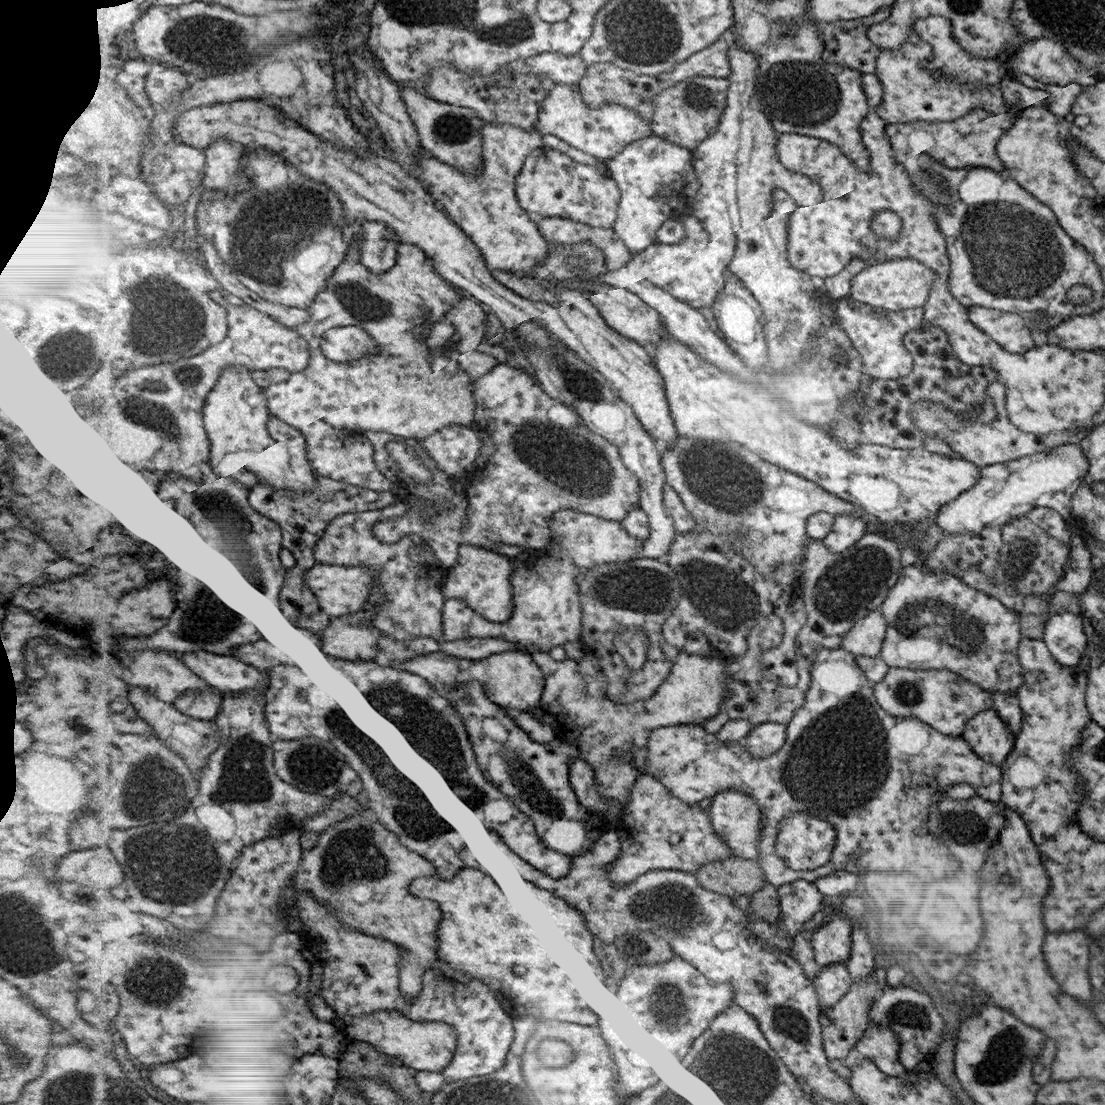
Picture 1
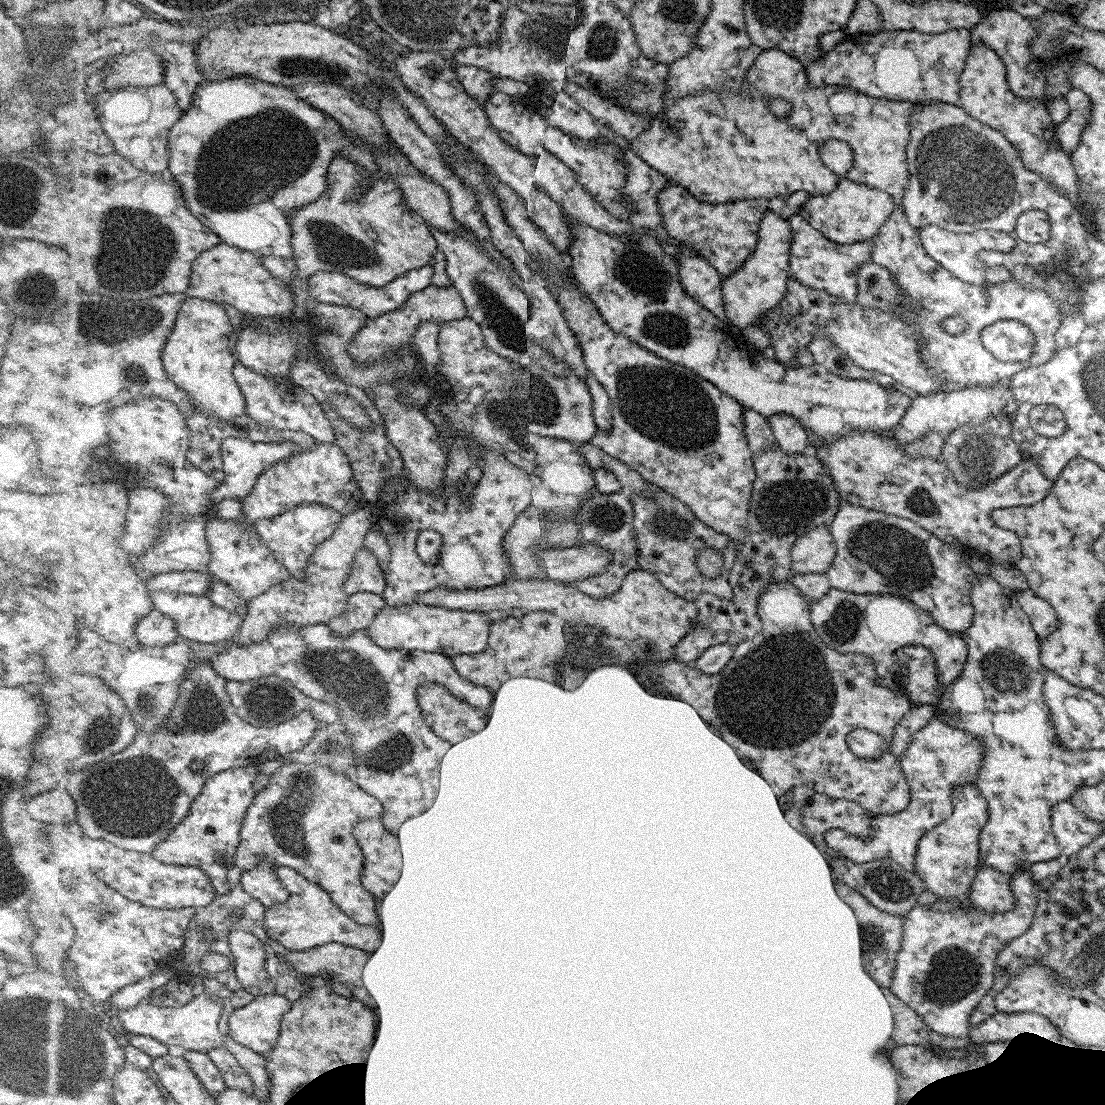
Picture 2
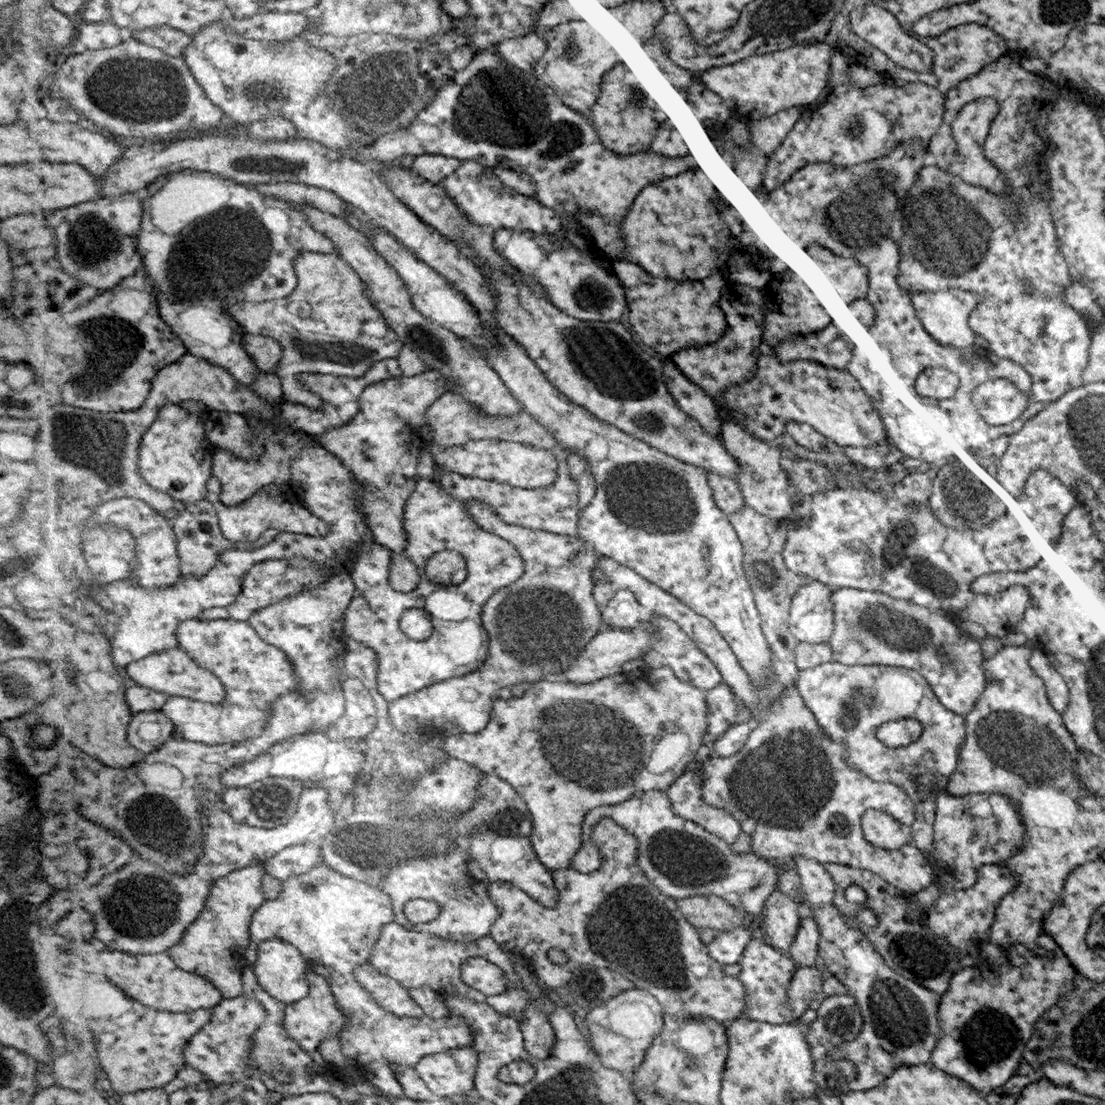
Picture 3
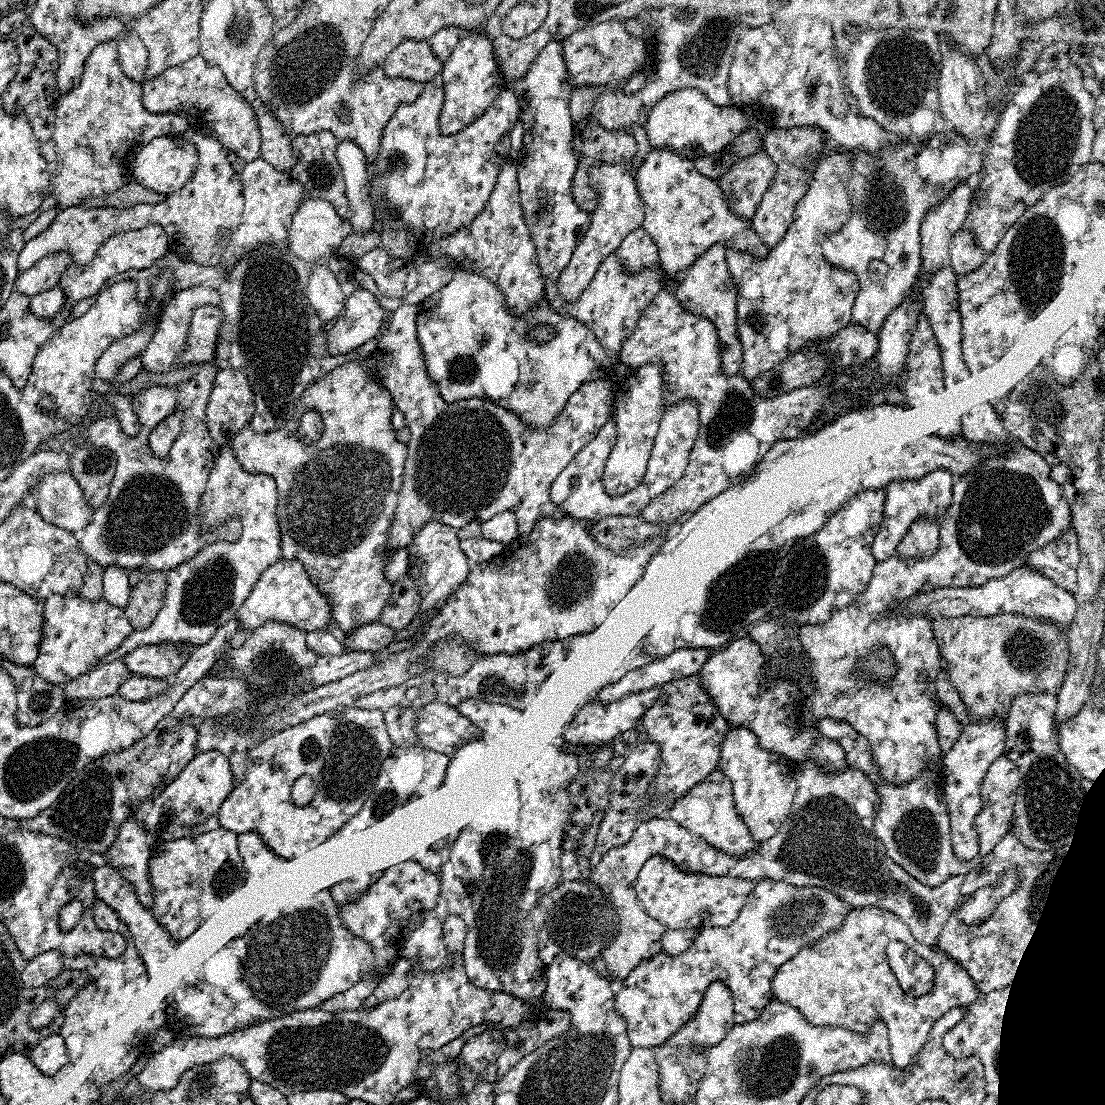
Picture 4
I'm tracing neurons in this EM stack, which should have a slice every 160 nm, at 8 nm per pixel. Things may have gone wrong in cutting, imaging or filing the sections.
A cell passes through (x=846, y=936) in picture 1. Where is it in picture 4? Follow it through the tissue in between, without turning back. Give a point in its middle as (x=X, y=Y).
(x=164, y=661)

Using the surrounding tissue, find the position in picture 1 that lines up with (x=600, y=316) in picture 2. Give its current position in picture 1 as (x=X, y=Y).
(x=651, y=389)

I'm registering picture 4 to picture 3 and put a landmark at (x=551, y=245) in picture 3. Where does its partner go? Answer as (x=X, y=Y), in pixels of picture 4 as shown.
(x=857, y=553)

